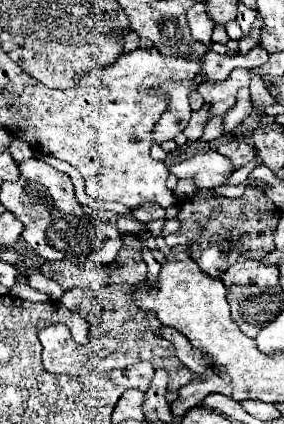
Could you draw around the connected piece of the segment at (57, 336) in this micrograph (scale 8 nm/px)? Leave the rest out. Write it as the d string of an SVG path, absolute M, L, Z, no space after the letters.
M126 245L120 249L118 257L110 265L110 283L100 289L68 289L66 295L60 299L70 311L80 313L88 321L88 341L76 343L70 331L64 325L44 327L38 333L38 339L44 347L42 363L50 373L60 373L66 377L86 377L92 373L110 373L118 369L127 369L139 361L150 361L154 369L164 369L170 375L168 391L178 391L186 383L190 383L190 369L174 357L174 347L170 341L158 335L158 328L162 327L156 313L140 311L134 303L130 303L128 291L136 285L142 285L146 279L146 263L138 251L128 249Z

